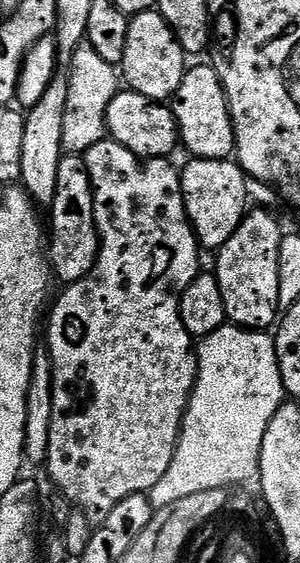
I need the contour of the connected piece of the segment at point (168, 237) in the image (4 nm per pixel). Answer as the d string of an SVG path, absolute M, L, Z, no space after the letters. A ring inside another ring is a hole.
M105 140L94 144L82 155L88 175L92 181L94 196L94 216L96 231L100 233L100 255L94 268L82 280L65 285L64 295L56 302L52 315L47 315L48 343L46 349L52 357L52 395L54 396L54 416L50 420L50 448L46 469L52 482L69 498L75 509L81 510L88 521L99 524L118 504L118 500L126 500L126 496L148 494L166 476L166 468L170 468L170 460L174 460L176 445L180 439L180 426L184 422L184 414L188 410L188 402L192 399L192 390L196 386L197 351L194 349L194 338L183 326L180 315L180 298L187 286L201 273L200 254L202 247L196 240L196 233L188 223L186 204L182 196L180 183L181 171L171 166L168 158L140 158L127 150L122 144Z

